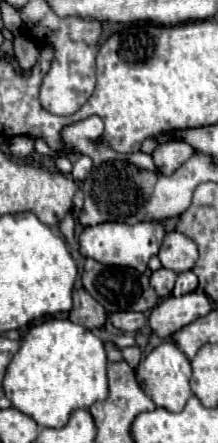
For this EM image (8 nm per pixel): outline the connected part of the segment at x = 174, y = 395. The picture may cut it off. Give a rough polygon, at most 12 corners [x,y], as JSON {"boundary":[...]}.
{"boundary":[[172,340],[136,368],[156,406],[180,412],[192,396],[190,360]]}

